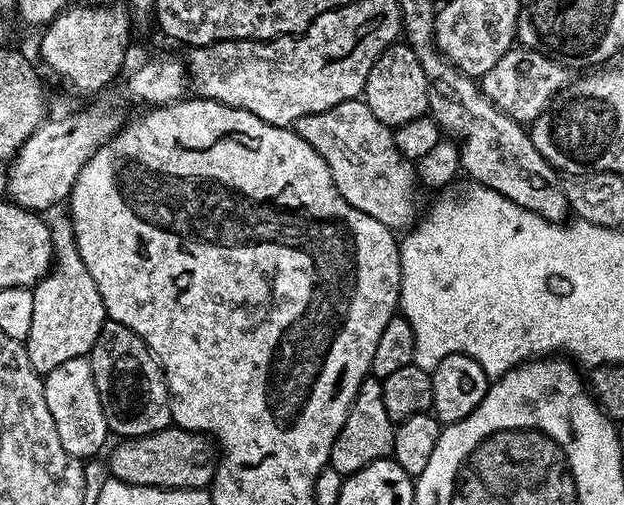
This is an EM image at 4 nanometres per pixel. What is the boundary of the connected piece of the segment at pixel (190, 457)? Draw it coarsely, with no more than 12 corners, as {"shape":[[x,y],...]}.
{"shape":[[168,427],[118,442],[110,476],[154,489],[207,489],[220,454]]}

